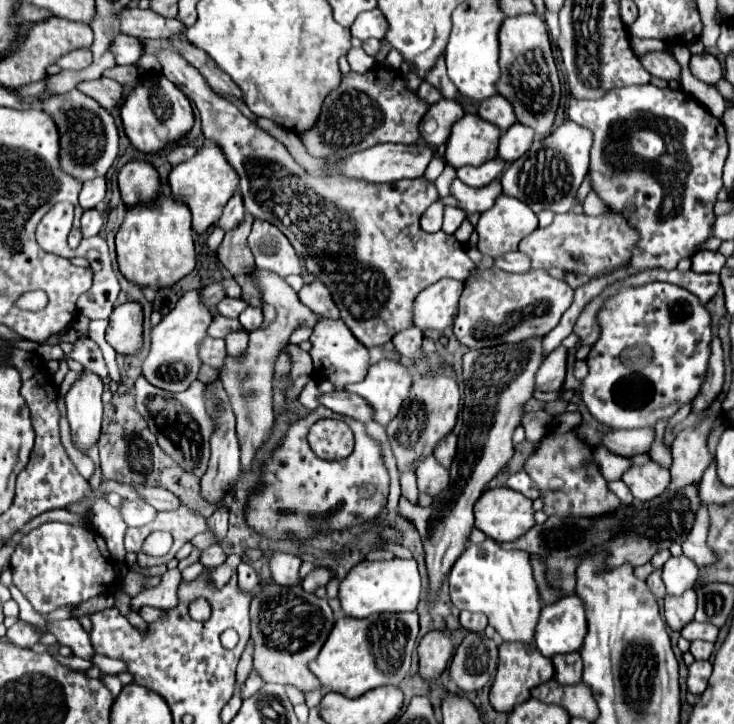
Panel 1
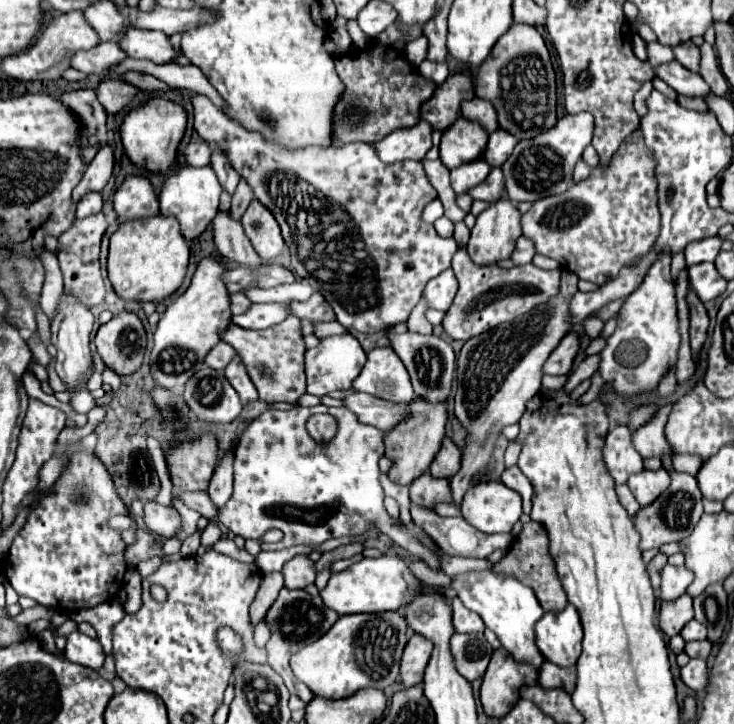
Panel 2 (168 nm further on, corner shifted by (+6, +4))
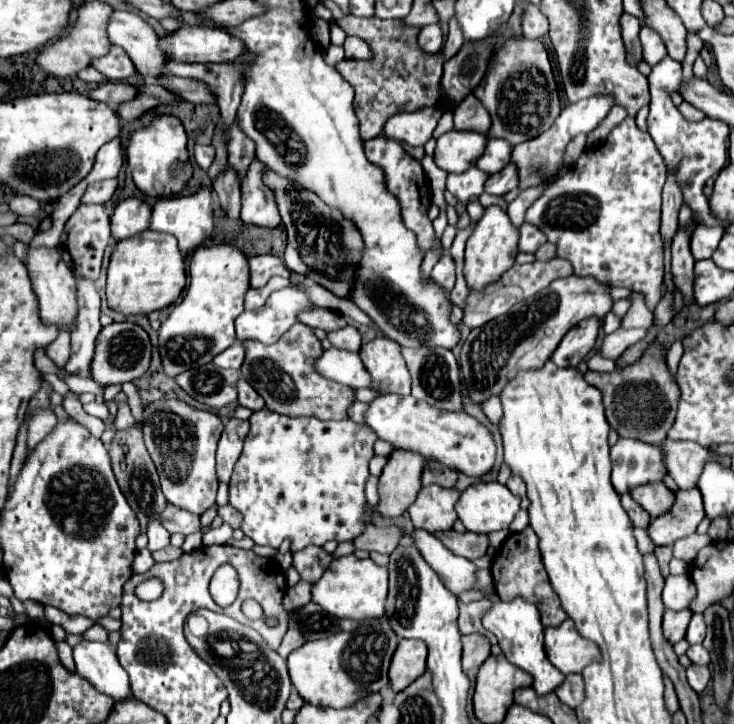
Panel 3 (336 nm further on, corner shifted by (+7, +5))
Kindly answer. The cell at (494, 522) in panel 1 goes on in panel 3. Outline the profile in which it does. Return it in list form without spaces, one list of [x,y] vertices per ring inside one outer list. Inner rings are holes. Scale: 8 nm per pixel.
[[[479,482],[469,486],[455,504],[463,526],[477,534],[509,528],[519,512],[521,498],[499,482]]]

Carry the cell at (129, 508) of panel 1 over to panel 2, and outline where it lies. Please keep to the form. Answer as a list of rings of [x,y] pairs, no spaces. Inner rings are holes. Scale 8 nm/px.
[[[152,501],[152,503],[144,505],[144,513],[146,513],[144,521],[154,533],[168,537],[168,539],[178,535],[180,527],[182,527],[182,519],[172,505],[162,505],[162,503]]]

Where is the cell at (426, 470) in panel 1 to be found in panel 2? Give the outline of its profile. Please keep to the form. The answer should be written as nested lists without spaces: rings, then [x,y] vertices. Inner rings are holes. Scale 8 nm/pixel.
[[[426,471],[414,485],[410,485],[410,501],[424,509],[434,509],[436,503],[452,503],[452,491],[448,479],[430,477]]]

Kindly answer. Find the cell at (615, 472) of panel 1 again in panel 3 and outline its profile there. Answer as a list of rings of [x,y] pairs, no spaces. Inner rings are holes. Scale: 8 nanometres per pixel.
[[[619,438],[615,446],[611,446],[611,462],[613,462],[613,486],[619,494],[629,492],[633,486],[657,482],[663,478],[665,464],[661,450],[653,444],[645,444],[633,438]]]

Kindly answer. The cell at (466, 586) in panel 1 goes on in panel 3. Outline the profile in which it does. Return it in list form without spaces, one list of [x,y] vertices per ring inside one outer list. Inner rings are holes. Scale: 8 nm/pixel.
[[[521,596],[509,600],[509,602],[503,602],[503,600],[493,602],[489,612],[485,612],[485,616],[483,616],[483,626],[497,636],[505,658],[513,666],[517,666],[533,676],[533,688],[537,690],[537,694],[549,694],[563,682],[565,676],[549,662],[549,658],[543,650],[543,624],[541,624],[541,616],[539,616],[539,610],[535,604],[527,602]]]

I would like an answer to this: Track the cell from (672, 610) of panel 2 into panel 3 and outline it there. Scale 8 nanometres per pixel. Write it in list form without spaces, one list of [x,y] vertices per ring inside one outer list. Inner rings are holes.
[[[665,610],[665,616],[663,616],[663,634],[665,634],[665,638],[671,644],[683,640],[689,620],[691,620],[691,612],[689,610],[685,610],[685,612]]]

